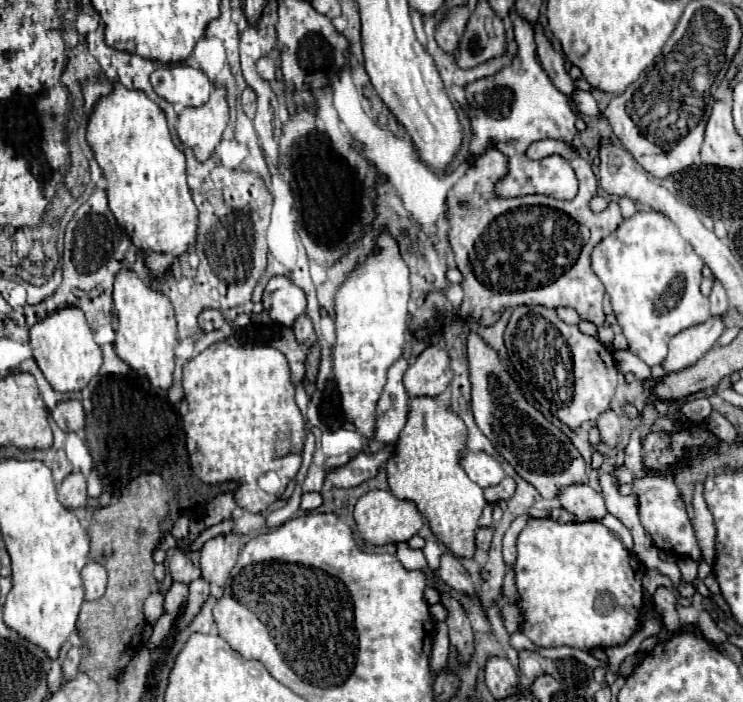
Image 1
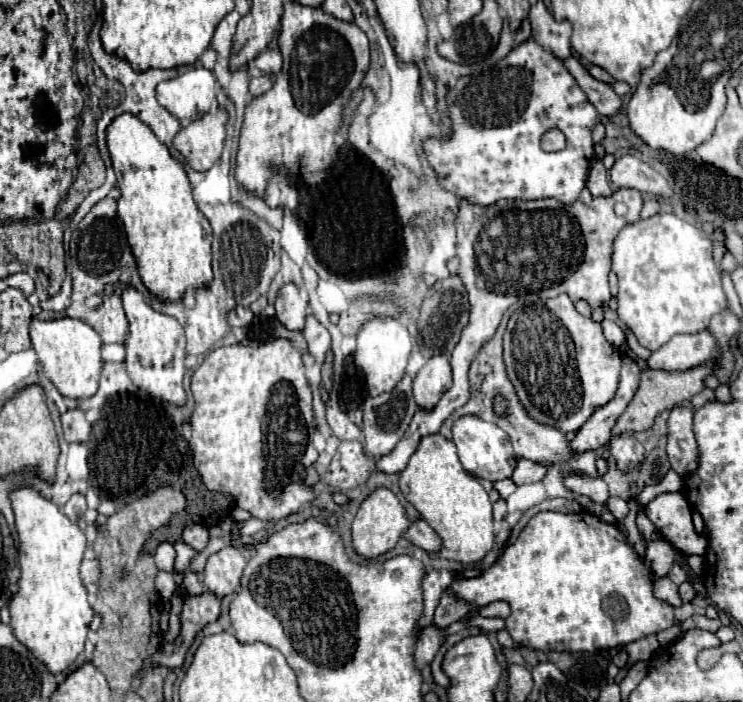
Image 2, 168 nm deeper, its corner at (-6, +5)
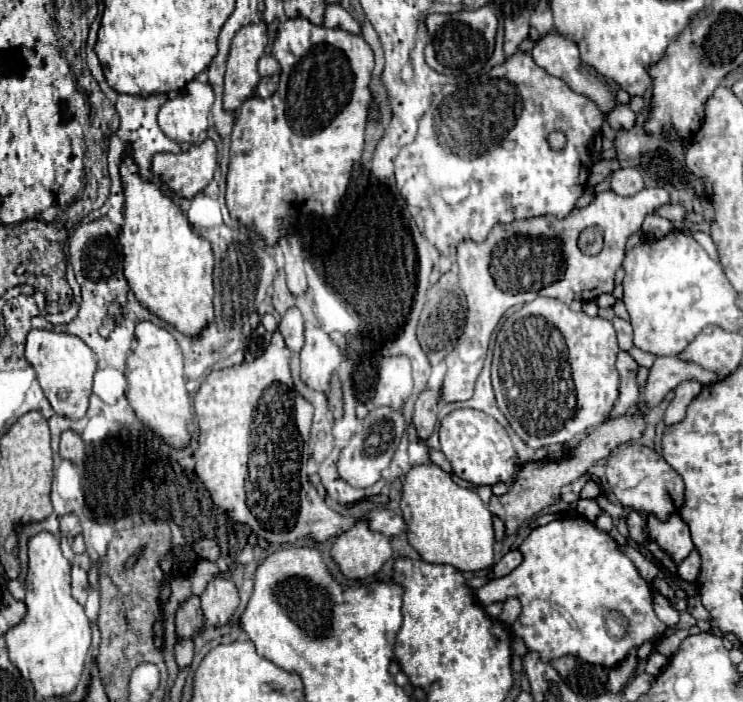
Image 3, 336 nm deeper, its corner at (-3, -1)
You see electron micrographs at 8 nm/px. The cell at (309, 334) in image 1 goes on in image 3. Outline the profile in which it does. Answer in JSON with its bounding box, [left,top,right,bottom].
[301,328,343,392]

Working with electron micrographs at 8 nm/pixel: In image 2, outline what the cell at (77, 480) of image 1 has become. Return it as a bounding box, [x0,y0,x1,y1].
[64,494,86,520]

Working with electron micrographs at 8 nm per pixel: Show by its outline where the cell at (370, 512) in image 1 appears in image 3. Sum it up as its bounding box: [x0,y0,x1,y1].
[331,522,391,580]

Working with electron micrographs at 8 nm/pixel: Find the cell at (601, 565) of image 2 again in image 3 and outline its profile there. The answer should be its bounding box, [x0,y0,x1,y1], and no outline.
[475,516,665,666]

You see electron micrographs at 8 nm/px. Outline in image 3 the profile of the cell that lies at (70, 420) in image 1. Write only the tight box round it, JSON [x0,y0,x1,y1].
[61,430,85,464]

